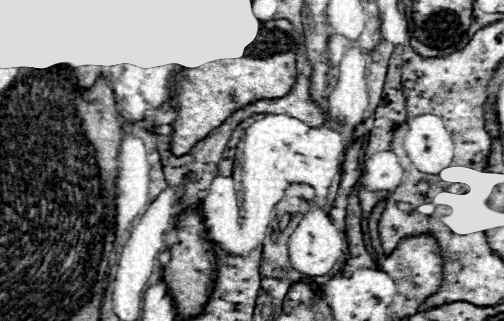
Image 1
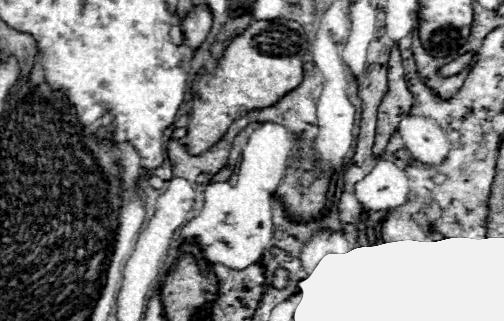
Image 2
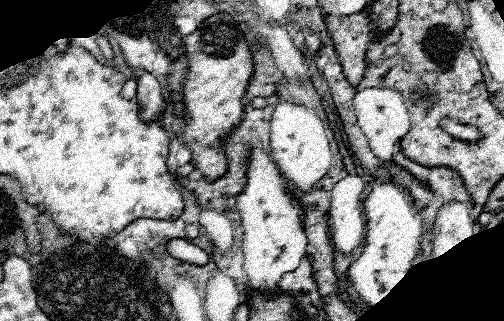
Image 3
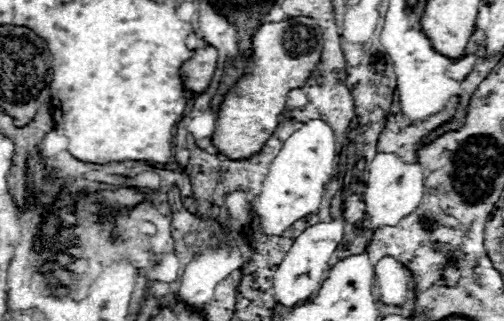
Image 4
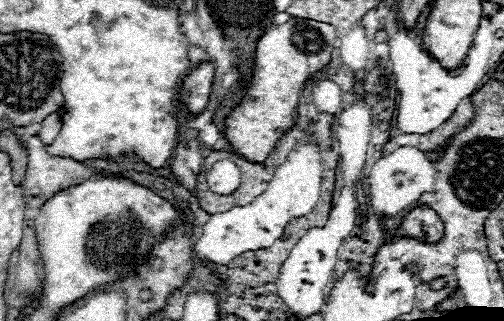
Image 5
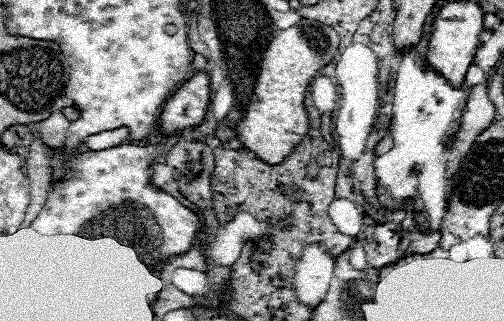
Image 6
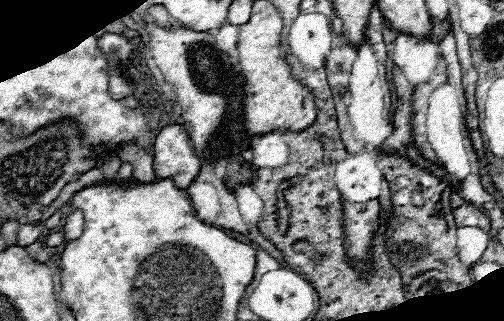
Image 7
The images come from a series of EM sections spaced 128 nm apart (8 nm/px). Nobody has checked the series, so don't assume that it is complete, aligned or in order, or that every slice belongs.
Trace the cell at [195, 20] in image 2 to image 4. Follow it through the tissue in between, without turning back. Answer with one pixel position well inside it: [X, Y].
[197, 74]

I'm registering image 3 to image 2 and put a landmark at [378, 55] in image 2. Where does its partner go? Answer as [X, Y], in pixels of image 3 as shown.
[303, 4]

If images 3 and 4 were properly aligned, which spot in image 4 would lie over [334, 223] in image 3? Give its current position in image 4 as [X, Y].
[289, 257]

